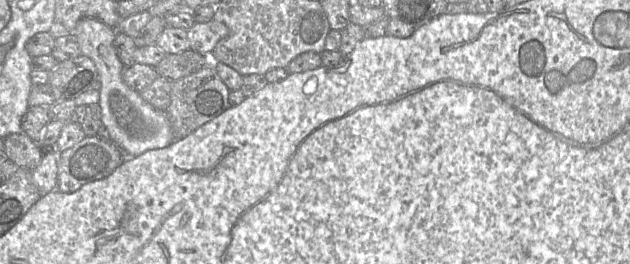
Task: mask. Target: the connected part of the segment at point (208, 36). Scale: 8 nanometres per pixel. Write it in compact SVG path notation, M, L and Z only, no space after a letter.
M219 21L194 23L188 30L189 49L209 57L216 44L227 37L228 33L227 26Z

